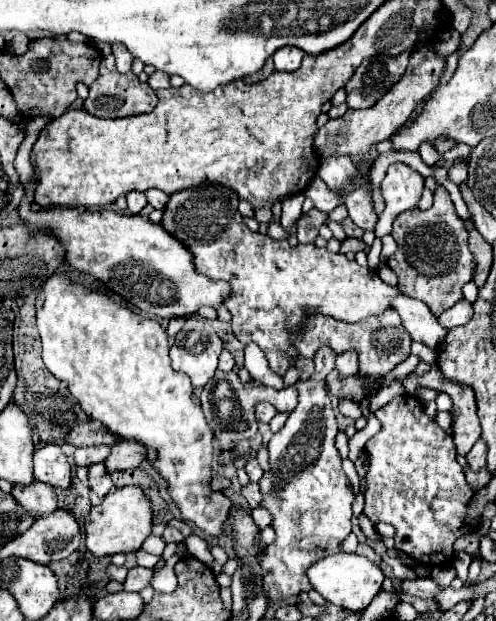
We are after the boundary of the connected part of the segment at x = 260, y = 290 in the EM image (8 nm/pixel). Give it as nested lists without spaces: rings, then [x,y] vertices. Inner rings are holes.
[[[204,184],[202,188],[190,188],[190,192],[176,192],[170,196],[170,204],[164,210],[162,226],[182,240],[190,252],[194,252],[194,264],[198,272],[210,276],[212,280],[226,280],[232,286],[232,296],[226,300],[226,308],[232,312],[232,330],[234,336],[242,344],[258,344],[262,352],[266,354],[270,368],[284,376],[290,368],[292,360],[300,358],[300,352],[296,346],[292,346],[292,334],[302,328],[302,324],[308,320],[308,316],[322,314],[322,316],[334,316],[342,322],[360,322],[370,316],[384,314],[388,308],[392,308],[390,298],[402,294],[398,288],[388,286],[382,282],[378,272],[370,268],[358,266],[354,260],[348,260],[344,254],[332,254],[326,248],[316,248],[314,244],[298,244],[290,246],[286,240],[270,240],[266,234],[252,232],[240,212],[238,212],[238,196],[230,192],[228,188],[214,188],[214,184]]]

